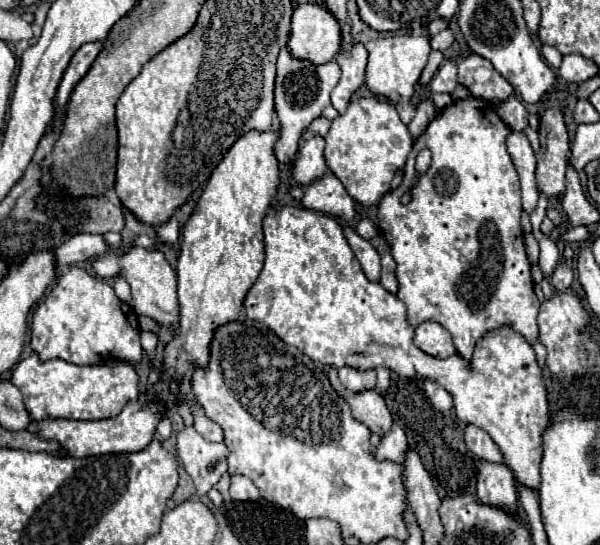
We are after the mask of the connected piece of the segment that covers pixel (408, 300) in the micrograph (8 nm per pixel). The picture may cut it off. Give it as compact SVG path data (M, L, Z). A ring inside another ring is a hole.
M469 96L465 100L455 100L451 102L449 106L445 106L433 120L431 124L427 126L427 130L415 140L413 144L413 150L407 158L407 164L403 168L405 176L403 176L403 182L401 186L395 190L395 192L389 192L383 196L383 200L379 202L379 228L381 232L385 234L385 240L389 242L391 246L391 254L397 262L397 278L399 278L399 300L407 306L407 318L413 326L419 326L421 322L427 322L427 320L433 320L433 322L439 322L445 330L451 332L453 336L453 344L459 352L459 356L467 358L473 354L473 348L477 344L477 340L491 328L501 328L501 326L511 326L513 330L521 332L529 344L533 344L537 338L539 338L539 328L537 328L537 312L539 312L539 300L533 292L533 278L531 278L531 264L527 260L527 254L525 254L525 242L523 242L523 230L521 230L521 224L519 224L519 218L521 218L521 190L519 190L519 176L517 176L517 170L513 166L513 160L507 152L507 136L511 134L511 128L501 120L499 112L497 112L497 106L493 102L487 102L487 100L481 100L481 98L475 98L475 96ZM427 148L431 152L431 168L425 172L425 174L417 174L415 170L415 158L417 154ZM409 192L411 194L411 202L409 204L401 204L401 196Z

